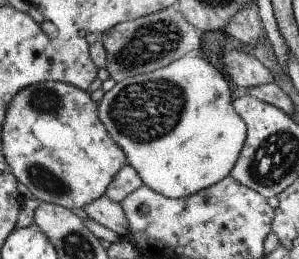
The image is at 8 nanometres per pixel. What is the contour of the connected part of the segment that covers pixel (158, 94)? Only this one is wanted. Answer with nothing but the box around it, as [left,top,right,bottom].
[97,53,247,199]

